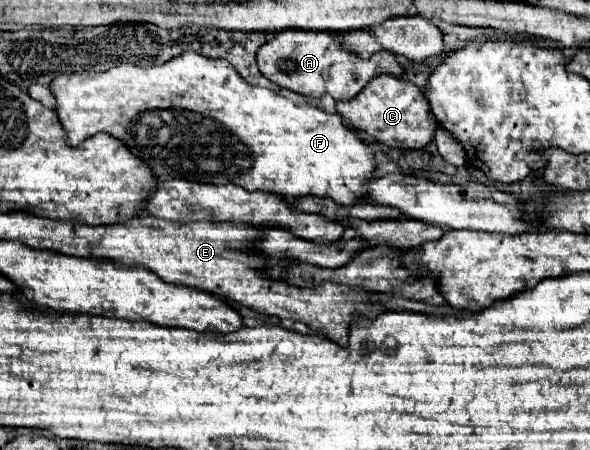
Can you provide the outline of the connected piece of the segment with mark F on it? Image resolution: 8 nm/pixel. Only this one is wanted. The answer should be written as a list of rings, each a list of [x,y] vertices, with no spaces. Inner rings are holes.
[[[193,50],[189,52],[183,52],[175,58],[171,58],[169,62],[161,64],[161,66],[137,66],[137,64],[129,64],[129,62],[123,62],[115,68],[109,68],[105,72],[73,72],[73,74],[57,74],[53,80],[51,80],[51,92],[57,100],[57,116],[59,116],[59,122],[67,134],[67,144],[69,146],[79,146],[85,138],[97,134],[97,132],[105,132],[113,138],[117,138],[119,142],[123,144],[129,144],[129,150],[139,158],[143,160],[145,164],[151,166],[153,174],[157,180],[173,180],[173,178],[185,178],[185,180],[195,180],[195,182],[211,182],[211,184],[237,184],[249,192],[255,192],[255,190],[261,190],[261,192],[273,192],[273,194],[281,194],[285,198],[301,198],[301,196],[319,196],[319,198],[331,198],[335,200],[337,204],[345,204],[345,206],[351,206],[355,204],[361,194],[365,192],[363,190],[363,182],[373,178],[373,168],[375,168],[375,160],[373,160],[373,152],[367,144],[363,144],[351,130],[349,126],[345,126],[343,118],[339,114],[325,114],[323,110],[319,110],[317,106],[313,104],[307,104],[307,102],[291,102],[289,98],[283,98],[281,94],[273,92],[273,90],[267,90],[267,88],[259,88],[259,86],[251,86],[247,84],[235,70],[233,66],[227,62],[227,60],[221,60],[221,58],[207,58],[207,56],[201,56]]]

